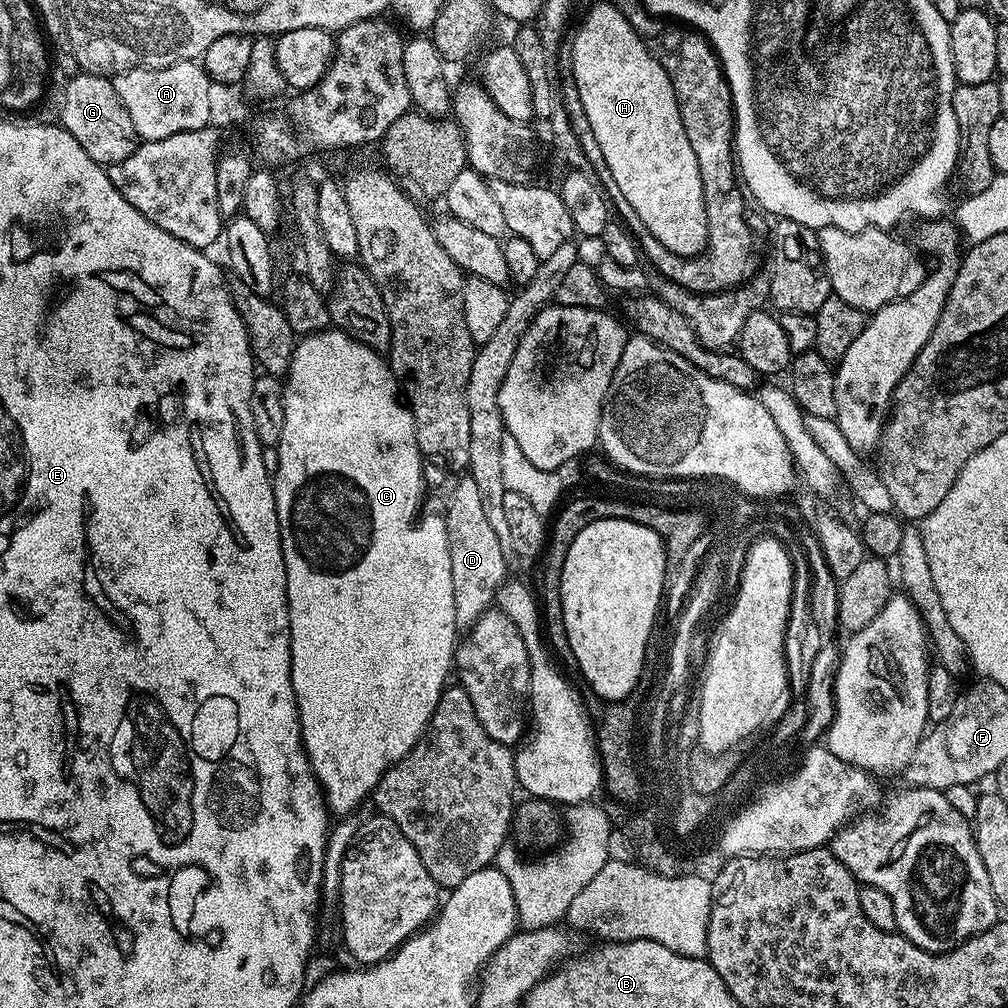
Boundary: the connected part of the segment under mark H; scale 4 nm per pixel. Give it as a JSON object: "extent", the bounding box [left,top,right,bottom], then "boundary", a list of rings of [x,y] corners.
{"extent":[572,2,708,256],"boundary":[[[611,2],[594,5],[585,14],[584,21],[580,24],[580,29],[573,34],[572,80],[576,83],[576,96],[580,99],[578,108],[584,112],[589,122],[589,133],[593,138],[595,151],[605,159],[605,165],[610,174],[613,175],[612,184],[614,187],[622,190],[623,197],[630,202],[638,217],[642,218],[647,230],[650,230],[650,234],[654,234],[654,238],[658,238],[658,242],[662,242],[662,246],[666,246],[666,250],[670,250],[679,256],[700,255],[708,244],[708,219],[706,218],[706,198],[704,197],[704,187],[702,186],[702,170],[698,166],[698,158],[694,154],[694,149],[690,147],[690,138],[686,138],[686,126],[682,126],[682,118],[678,110],[678,98],[674,98],[674,86],[670,86],[670,78],[666,74],[666,70],[656,61],[652,49],[646,43],[646,40],[635,32],[634,27],[630,26],[630,22]]]}

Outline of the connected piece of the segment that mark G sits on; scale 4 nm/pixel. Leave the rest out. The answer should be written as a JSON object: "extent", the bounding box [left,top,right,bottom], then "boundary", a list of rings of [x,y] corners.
{"extent":[58,71,138,165],"boundary":[[[81,71],[67,81],[64,88],[64,101],[60,104],[58,123],[65,128],[94,158],[102,165],[117,164],[130,154],[134,154],[138,137],[134,130],[134,122],[130,122],[130,114],[126,114],[126,106],[112,89],[112,81],[106,76],[93,76],[91,72]]]}

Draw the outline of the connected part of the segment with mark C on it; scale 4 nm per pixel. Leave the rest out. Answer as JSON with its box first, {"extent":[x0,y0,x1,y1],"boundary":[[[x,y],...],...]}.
{"extent":[272,330,458,818],"boundary":[[[339,330],[305,335],[296,345],[283,386],[286,418],[282,418],[282,438],[275,447],[278,452],[278,470],[272,476],[272,489],[278,510],[282,554],[286,562],[292,685],[304,751],[308,754],[312,772],[320,789],[324,791],[324,802],[329,813],[333,817],[343,818],[355,812],[375,793],[386,770],[390,770],[399,760],[406,758],[406,754],[410,754],[412,747],[420,740],[420,735],[428,728],[430,718],[440,701],[440,694],[449,683],[448,672],[450,676],[458,643],[454,582],[450,578],[450,546],[444,523],[431,524],[424,520],[421,524],[416,524],[420,503],[426,497],[426,464],[420,454],[412,409],[402,399],[401,385],[393,374],[389,361],[381,353],[367,348],[362,342]]]}

